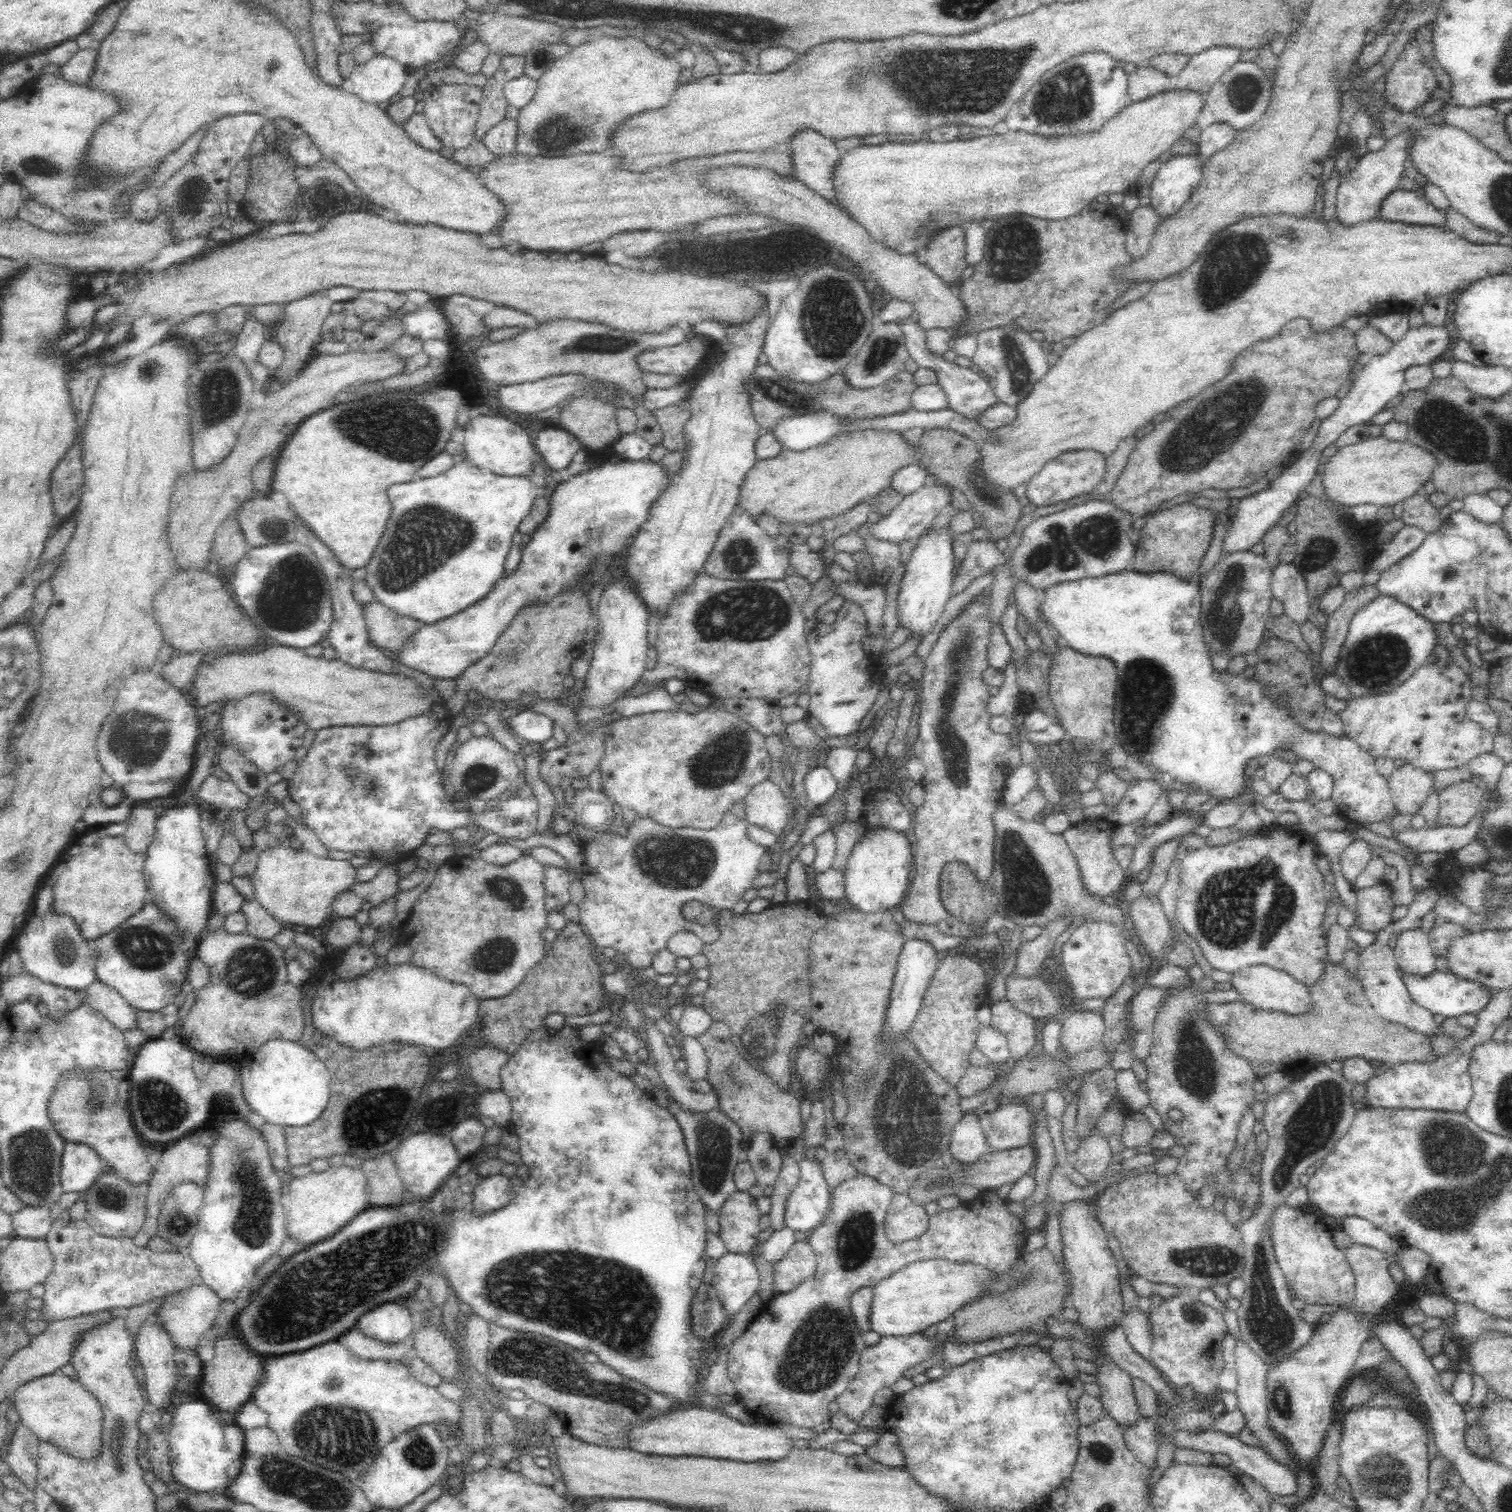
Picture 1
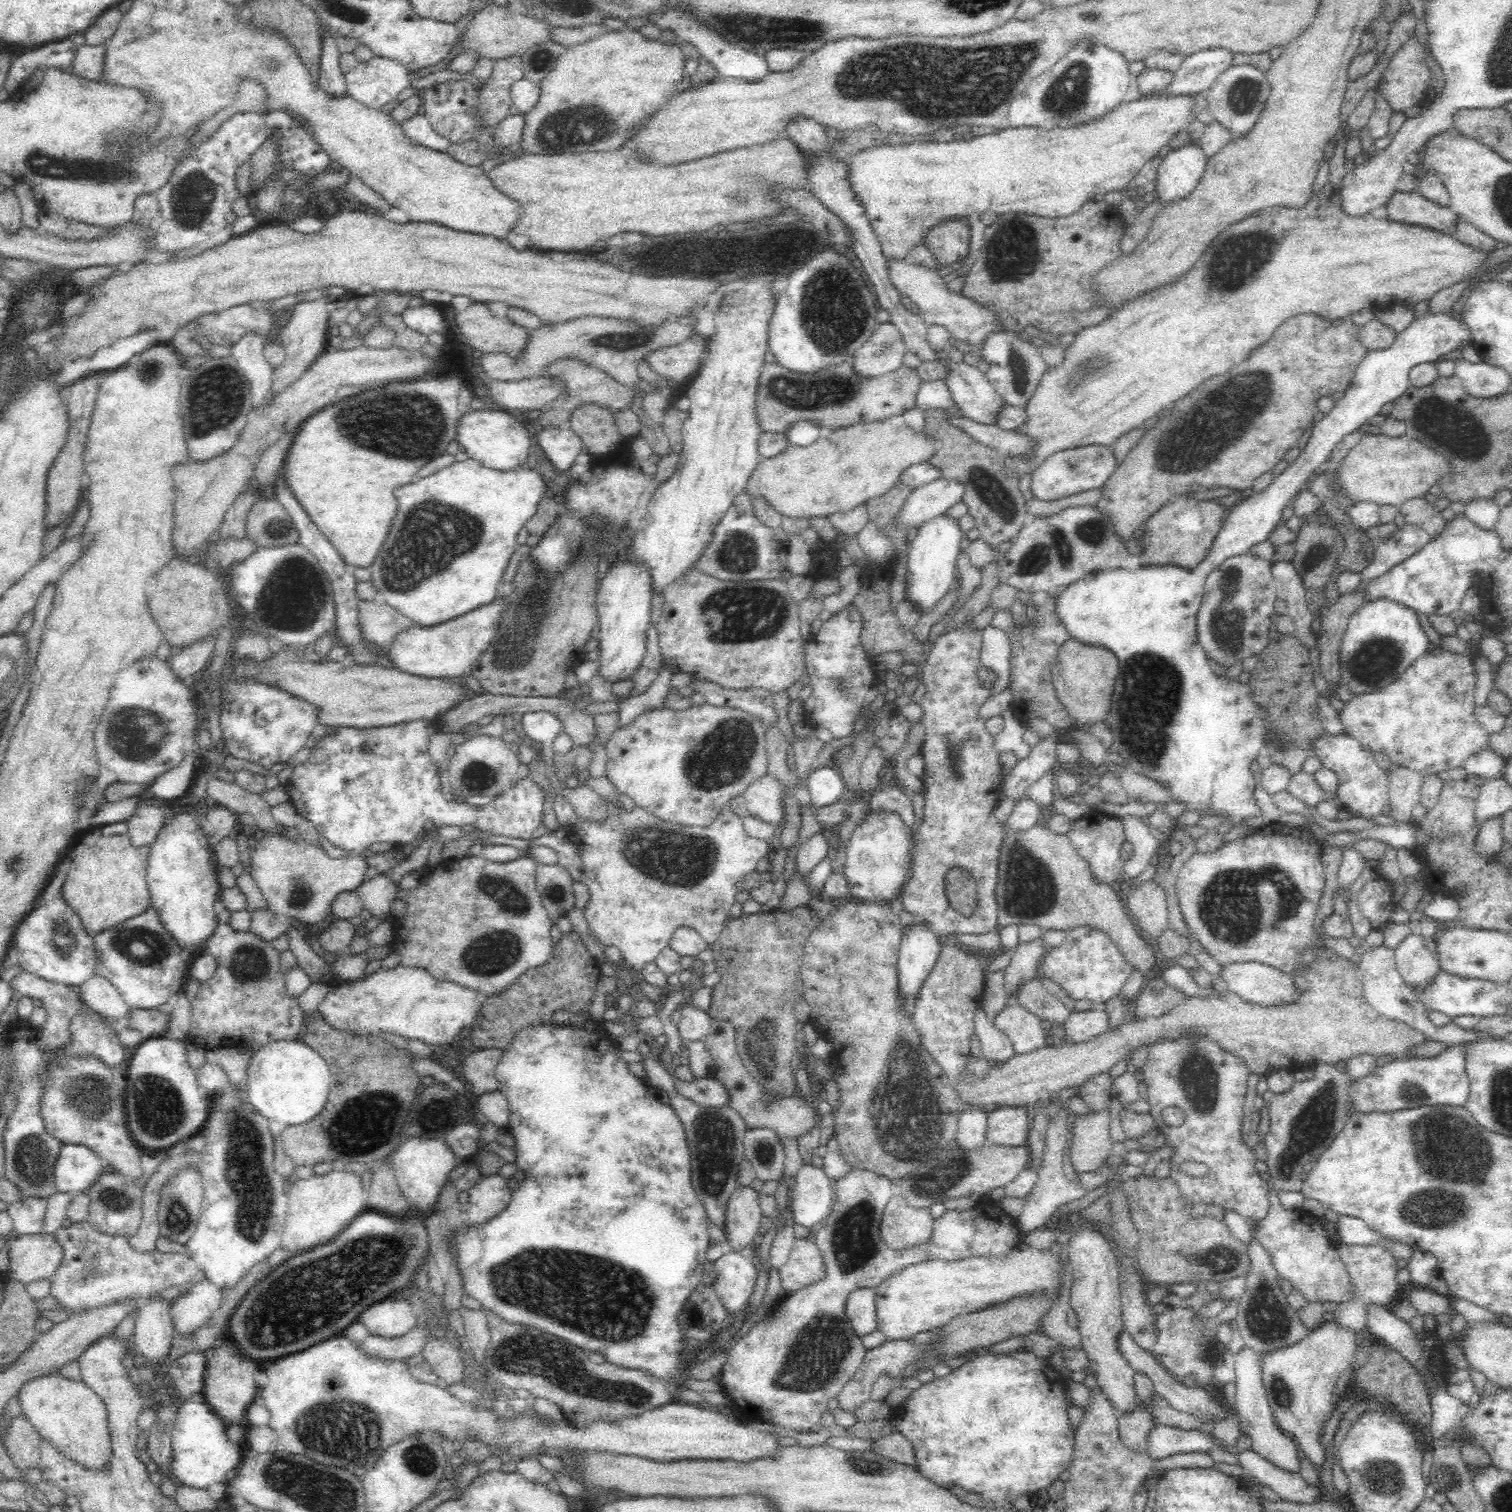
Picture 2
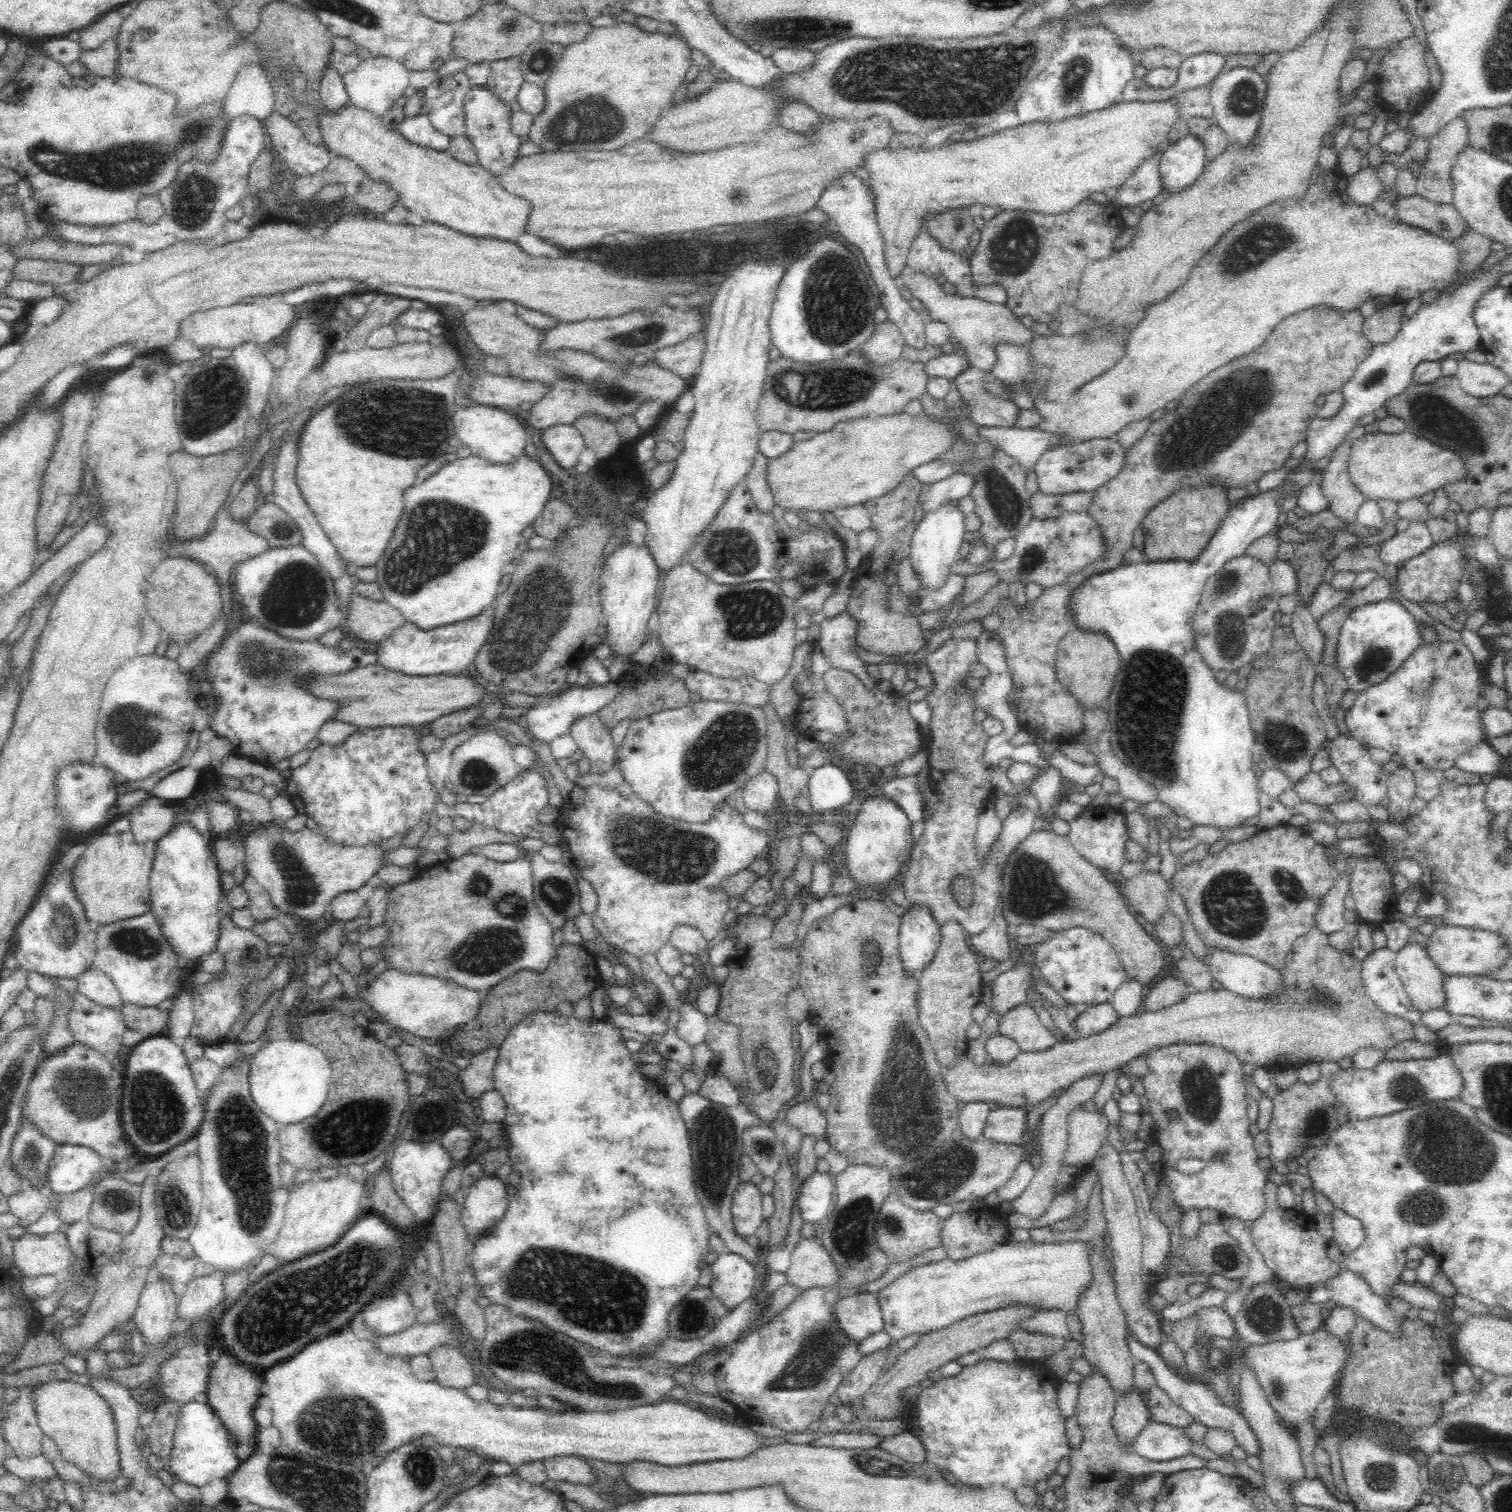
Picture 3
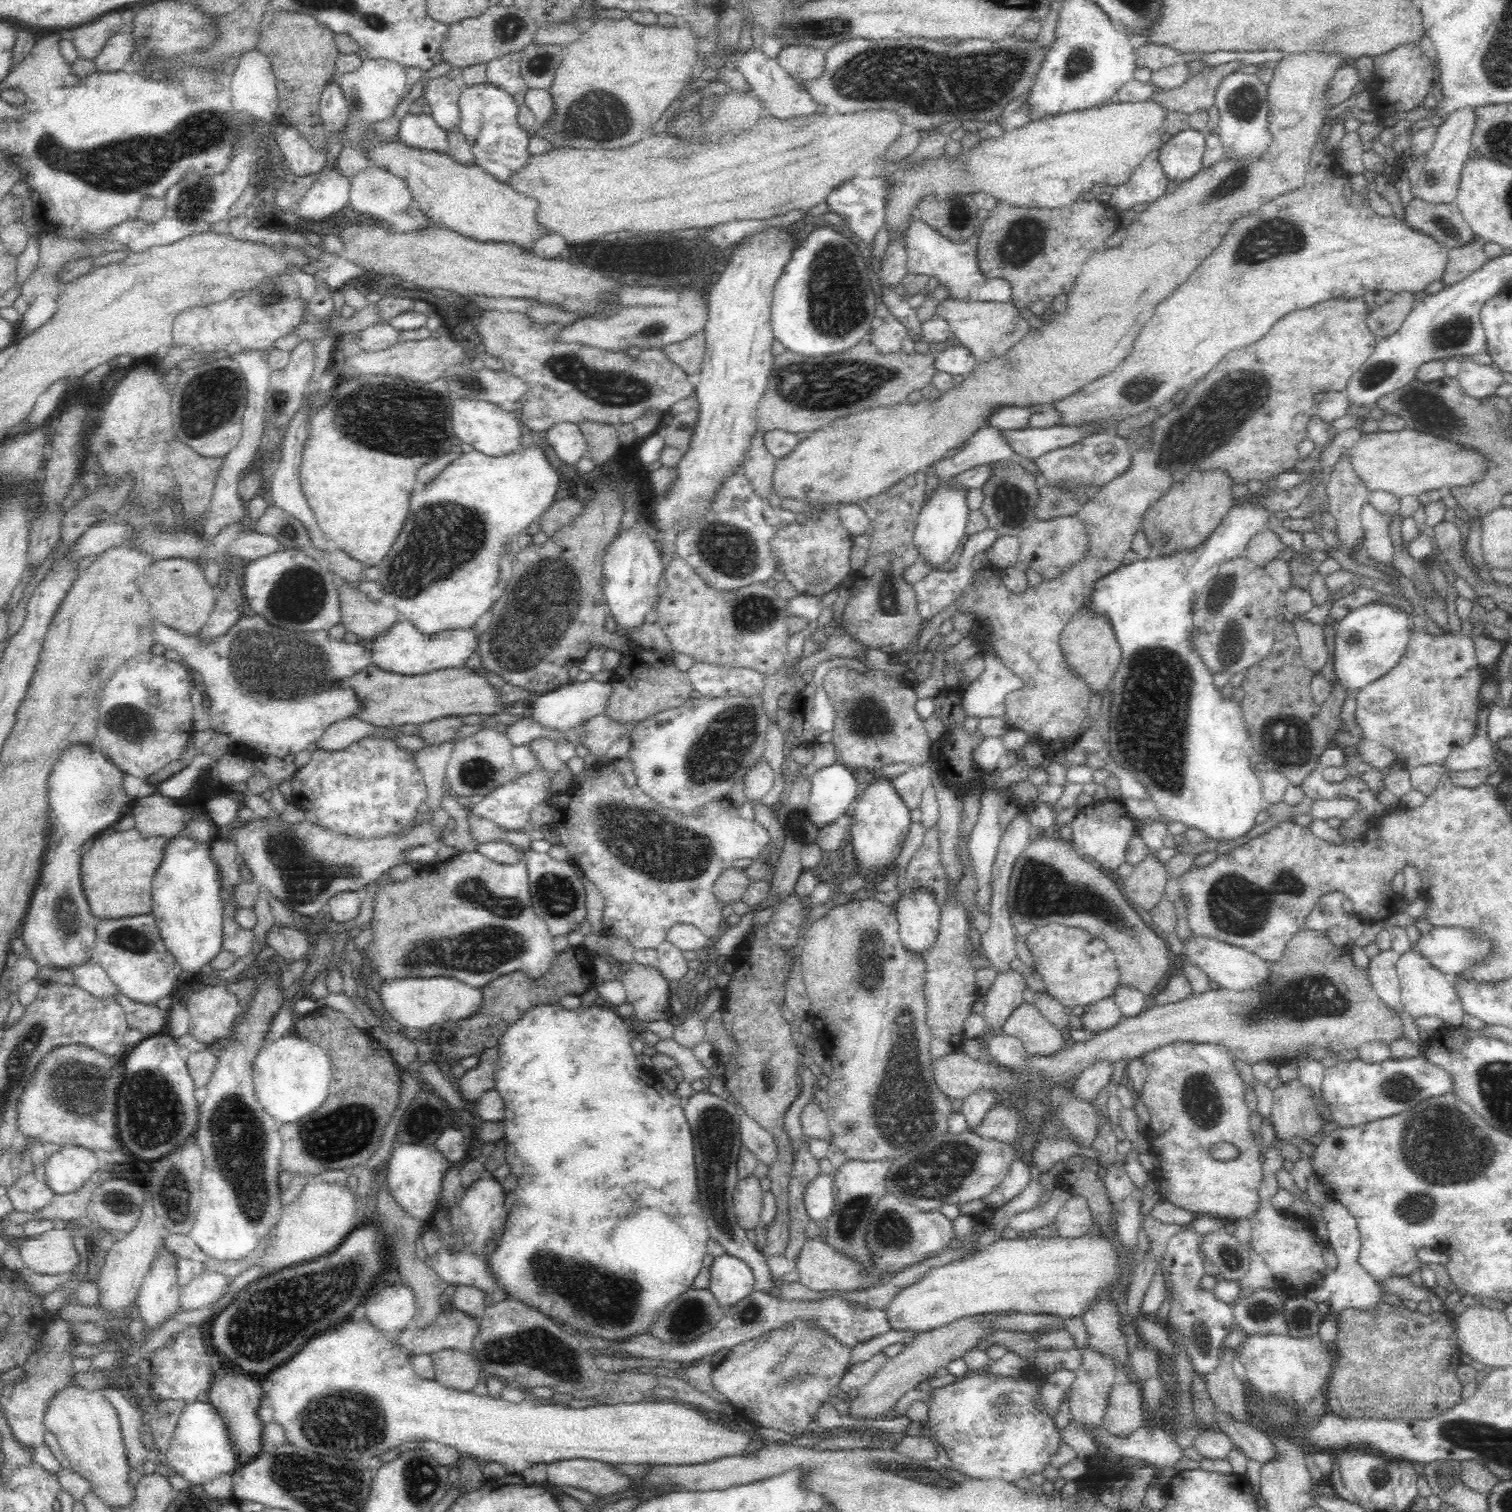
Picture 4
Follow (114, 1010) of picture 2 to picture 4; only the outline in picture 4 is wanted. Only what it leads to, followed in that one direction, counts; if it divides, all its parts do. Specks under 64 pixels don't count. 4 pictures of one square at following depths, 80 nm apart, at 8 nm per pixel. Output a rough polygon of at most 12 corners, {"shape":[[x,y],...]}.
{"shape":[[90,959],[72,965],[75,985],[98,997],[116,996],[100,963]]}

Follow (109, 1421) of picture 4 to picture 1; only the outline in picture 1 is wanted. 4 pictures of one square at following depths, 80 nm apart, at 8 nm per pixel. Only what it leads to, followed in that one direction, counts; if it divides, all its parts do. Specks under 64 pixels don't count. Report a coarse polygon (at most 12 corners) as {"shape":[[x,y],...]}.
{"shape":[[35,1378],[12,1398],[41,1441],[103,1452],[104,1414],[78,1379]]}

